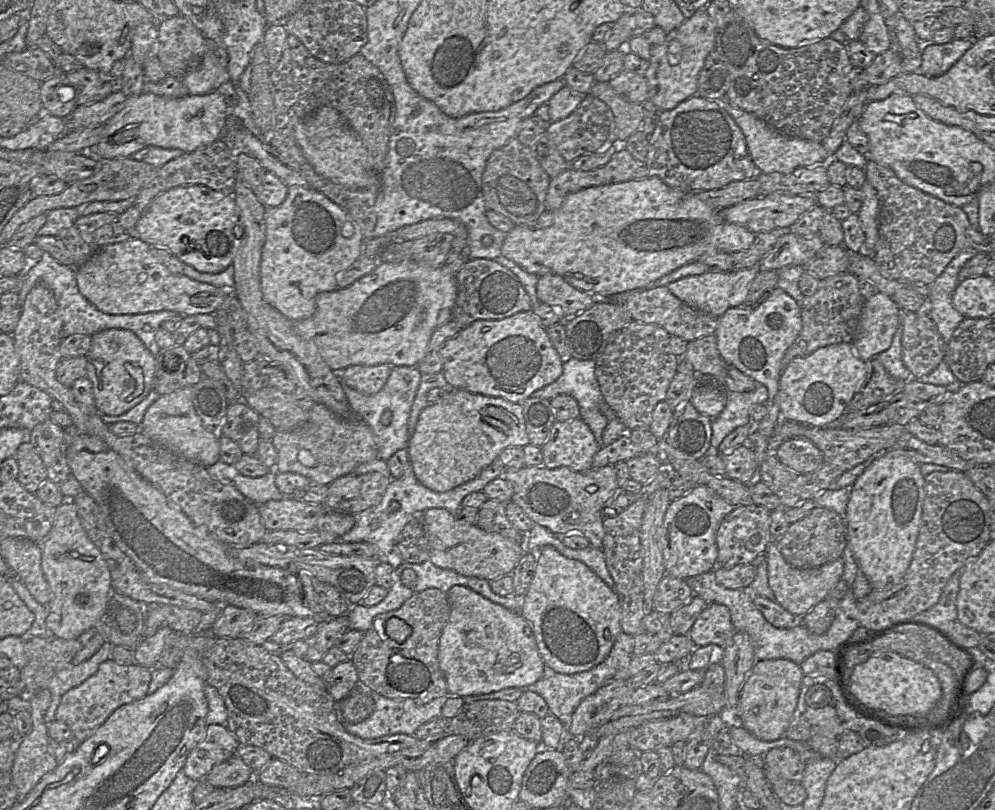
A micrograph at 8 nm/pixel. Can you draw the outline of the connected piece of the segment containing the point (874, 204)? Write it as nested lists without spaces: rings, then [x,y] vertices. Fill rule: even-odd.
[[[865,180],[861,190],[864,195],[864,200],[857,214],[865,235],[865,241],[864,248],[860,252],[873,258],[878,239],[880,203],[875,188],[868,181]]]

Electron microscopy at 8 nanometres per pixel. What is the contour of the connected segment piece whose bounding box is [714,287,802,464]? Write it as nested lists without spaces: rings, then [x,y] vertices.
[[[775,287],[753,305],[743,304],[739,307],[729,308],[721,317],[719,317],[718,325],[714,333],[717,338],[717,348],[721,357],[743,374],[764,385],[768,390],[768,399],[764,403],[767,408],[767,413],[761,421],[754,424],[753,430],[743,443],[744,446],[754,451],[759,464],[761,464],[769,455],[769,441],[774,435],[777,425],[782,420],[778,404],[782,358],[786,350],[800,334],[801,329],[802,319],[799,304],[781,288]]]

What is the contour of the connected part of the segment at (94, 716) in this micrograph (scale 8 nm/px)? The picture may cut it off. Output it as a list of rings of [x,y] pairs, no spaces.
[[[108,659],[100,664],[95,674],[62,696],[56,719],[67,724],[74,737],[82,743],[92,736],[117,708],[148,695],[151,678],[150,668],[138,664],[122,665]]]

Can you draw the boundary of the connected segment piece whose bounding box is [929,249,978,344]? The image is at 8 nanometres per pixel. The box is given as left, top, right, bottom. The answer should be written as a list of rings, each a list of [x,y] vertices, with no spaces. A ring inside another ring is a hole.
[[[974,249],[961,251],[929,285],[929,316],[936,324],[939,334],[946,344],[958,325],[965,319],[952,304],[952,296],[959,283],[959,272],[963,265],[977,253]]]

